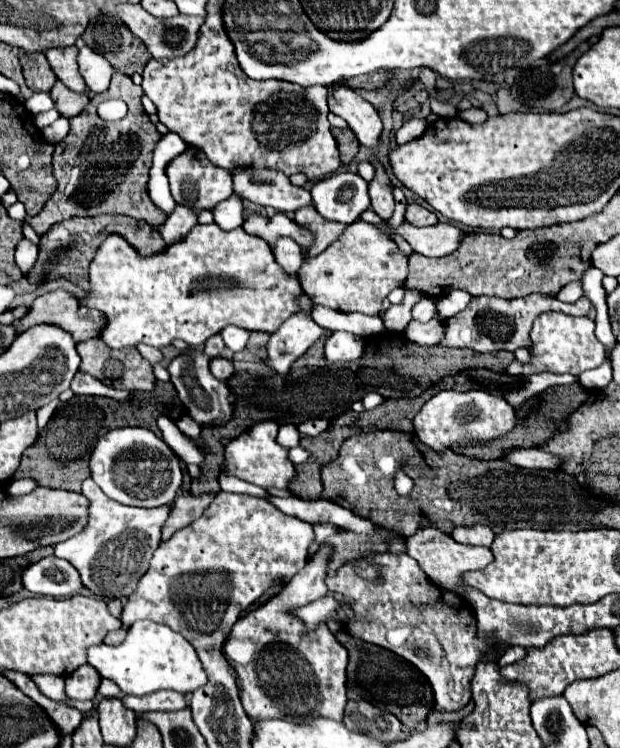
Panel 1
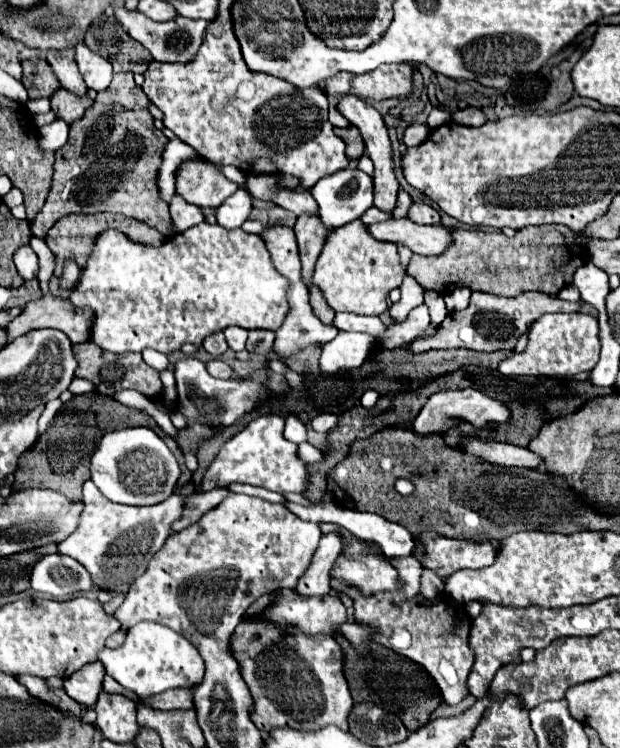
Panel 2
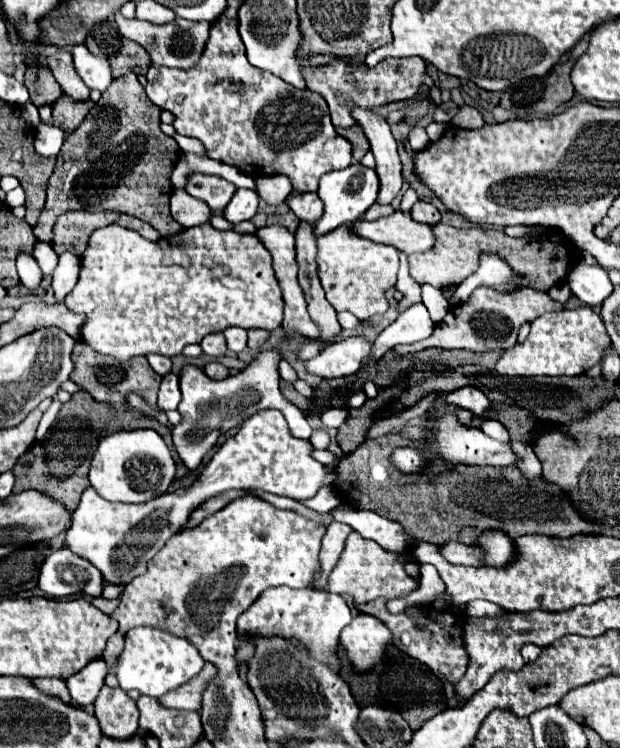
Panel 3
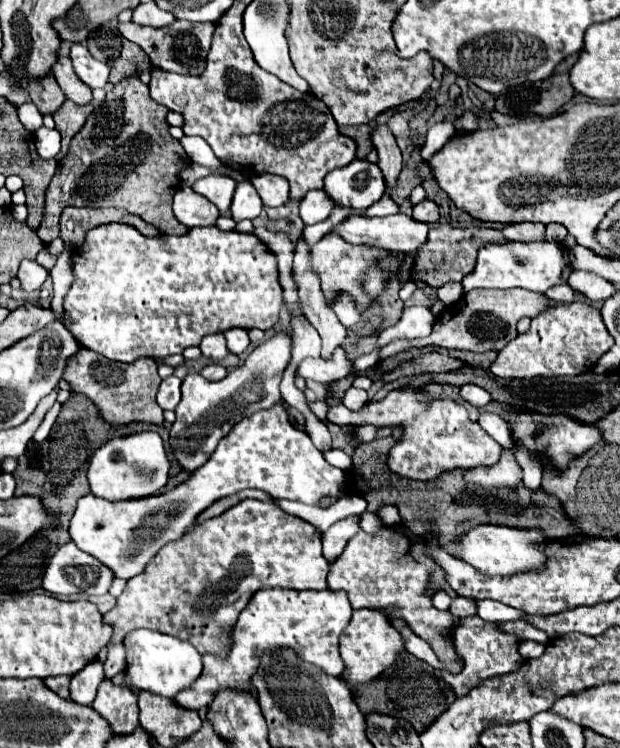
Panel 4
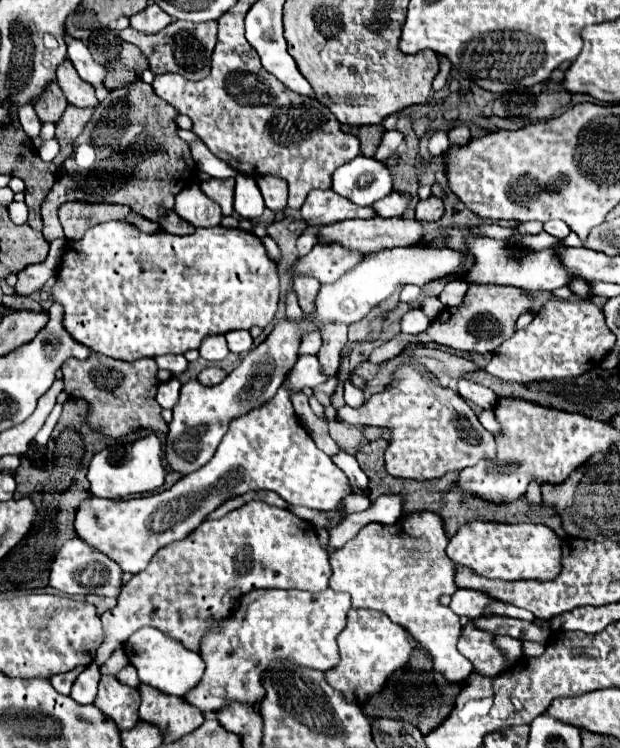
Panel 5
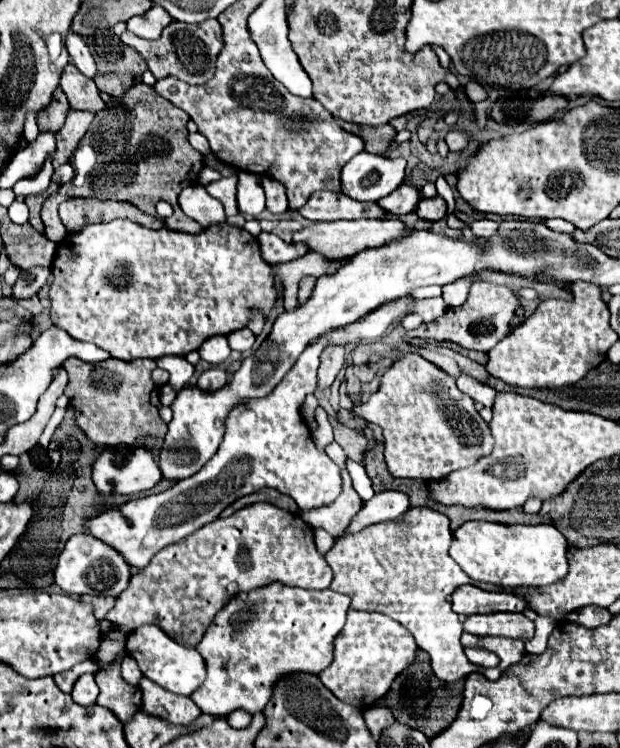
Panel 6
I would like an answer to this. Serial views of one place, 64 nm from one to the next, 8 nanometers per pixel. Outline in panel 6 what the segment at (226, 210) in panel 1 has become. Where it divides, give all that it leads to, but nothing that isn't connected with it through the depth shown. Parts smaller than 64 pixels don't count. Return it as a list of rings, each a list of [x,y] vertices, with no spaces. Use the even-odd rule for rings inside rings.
[[[238,172],[238,210],[246,216],[260,216],[266,210],[266,196],[262,186],[258,184],[258,178],[248,172]]]

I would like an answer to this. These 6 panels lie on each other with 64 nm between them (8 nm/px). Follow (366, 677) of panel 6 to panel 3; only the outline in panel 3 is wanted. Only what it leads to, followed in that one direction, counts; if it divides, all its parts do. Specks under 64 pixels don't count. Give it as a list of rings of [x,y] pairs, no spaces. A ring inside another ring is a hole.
[[[356,612],[352,622],[342,630],[340,644],[354,670],[366,672],[384,658],[386,646],[392,644],[392,634],[378,618]]]

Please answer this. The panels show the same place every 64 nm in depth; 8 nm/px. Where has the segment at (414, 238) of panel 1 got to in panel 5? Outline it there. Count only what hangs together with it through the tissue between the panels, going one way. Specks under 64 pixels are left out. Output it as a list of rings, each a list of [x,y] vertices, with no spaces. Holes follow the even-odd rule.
[[[404,216],[398,218],[368,218],[368,220],[344,220],[334,222],[320,228],[318,242],[340,242],[346,250],[360,250],[360,252],[380,252],[384,248],[396,246],[416,246],[424,240],[424,228],[418,220],[410,220]]]

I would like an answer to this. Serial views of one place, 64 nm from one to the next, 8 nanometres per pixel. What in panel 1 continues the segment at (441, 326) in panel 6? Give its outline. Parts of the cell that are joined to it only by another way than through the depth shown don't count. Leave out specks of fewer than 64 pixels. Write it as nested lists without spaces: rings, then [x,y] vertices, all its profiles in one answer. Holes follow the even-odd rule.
[[[532,294],[532,296],[524,296],[516,300],[478,296],[470,300],[466,310],[462,310],[460,314],[444,322],[446,336],[442,344],[452,346],[452,348],[470,348],[476,352],[496,352],[496,350],[514,352],[516,348],[528,348],[528,352],[532,352],[530,328],[538,314],[548,312],[548,310],[558,310],[570,316],[588,316],[590,308],[592,308],[592,302],[586,296],[582,296],[574,304],[566,304],[566,302],[560,302],[556,296],[544,296],[544,294]]]

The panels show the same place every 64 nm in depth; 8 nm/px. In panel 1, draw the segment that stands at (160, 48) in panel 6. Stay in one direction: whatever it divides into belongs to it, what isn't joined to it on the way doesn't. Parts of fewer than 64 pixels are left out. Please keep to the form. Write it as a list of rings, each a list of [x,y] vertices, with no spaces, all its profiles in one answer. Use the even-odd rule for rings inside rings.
[[[130,2],[116,4],[116,14],[132,30],[132,34],[136,34],[146,44],[152,58],[178,58],[188,54],[196,46],[200,24],[204,22],[204,18],[200,16],[184,16],[184,14],[178,14],[174,18],[152,18],[140,4]]]

